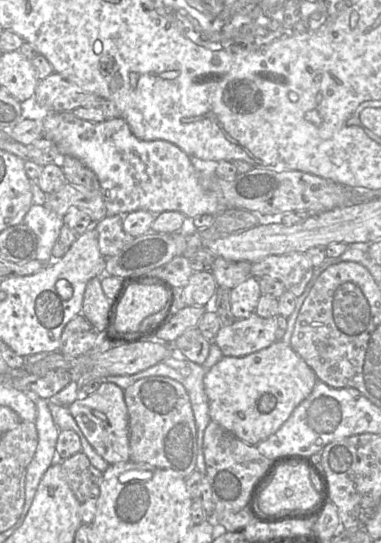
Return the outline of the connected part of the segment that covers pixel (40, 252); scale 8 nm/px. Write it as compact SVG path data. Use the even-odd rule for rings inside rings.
M32 204L22 224L36 236L35 259L43 264L52 262L51 252L58 241L60 229L64 225L62 217L44 205Z

